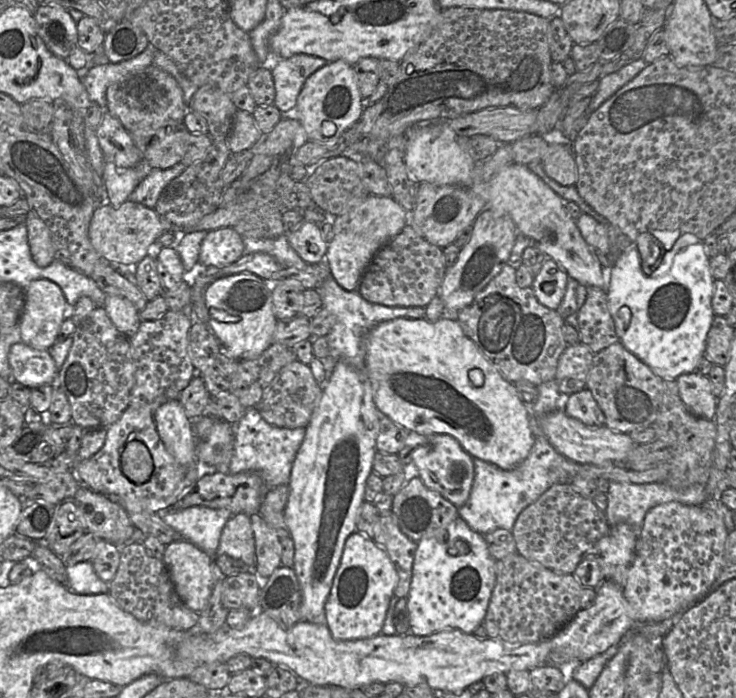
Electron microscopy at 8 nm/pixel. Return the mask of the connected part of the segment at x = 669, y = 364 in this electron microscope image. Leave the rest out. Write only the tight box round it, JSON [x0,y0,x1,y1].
[606,234,715,380]

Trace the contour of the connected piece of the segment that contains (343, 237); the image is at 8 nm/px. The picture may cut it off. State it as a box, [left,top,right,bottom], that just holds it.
[323,195,410,291]

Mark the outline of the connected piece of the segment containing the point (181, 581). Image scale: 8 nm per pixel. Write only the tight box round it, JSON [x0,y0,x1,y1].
[163,539,221,612]

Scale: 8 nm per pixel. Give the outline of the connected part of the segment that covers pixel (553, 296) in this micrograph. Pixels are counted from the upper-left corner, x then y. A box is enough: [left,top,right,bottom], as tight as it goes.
[532,258,569,310]

